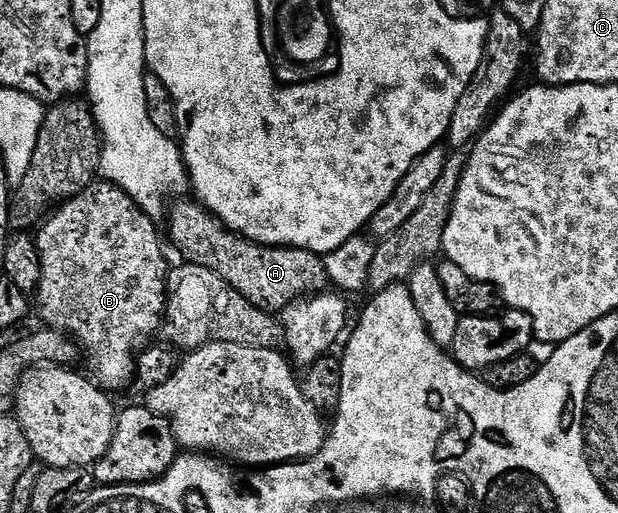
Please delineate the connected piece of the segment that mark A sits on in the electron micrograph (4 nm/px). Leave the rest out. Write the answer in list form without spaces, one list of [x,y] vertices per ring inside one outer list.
[[[194,200],[178,202],[168,212],[170,240],[187,265],[209,268],[255,307],[279,314],[300,297],[323,293],[329,285],[323,259],[309,250],[264,246],[233,234]]]

